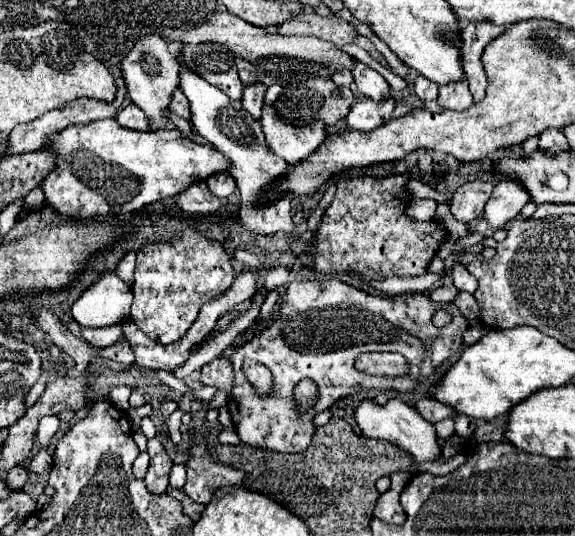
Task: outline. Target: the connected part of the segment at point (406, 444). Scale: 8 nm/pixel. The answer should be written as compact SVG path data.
M364 400L356 408L356 422L364 436L378 438L378 440L390 440L390 444L398 444L402 452L408 452L412 456L414 464L432 462L442 454L434 424L424 420L420 412L414 412L414 408L404 404L402 400L390 400L386 406L378 406L374 400Z

